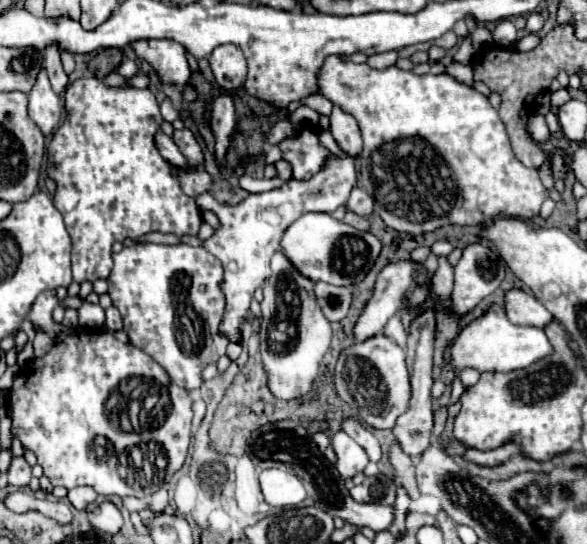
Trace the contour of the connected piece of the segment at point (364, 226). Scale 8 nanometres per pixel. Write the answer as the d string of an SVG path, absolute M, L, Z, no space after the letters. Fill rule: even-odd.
M346 210L346 216L344 216L342 222L350 224L350 226L354 226L358 230L368 230L368 220L362 218L362 216L358 216L358 214L354 214L354 212L350 212L350 210Z

